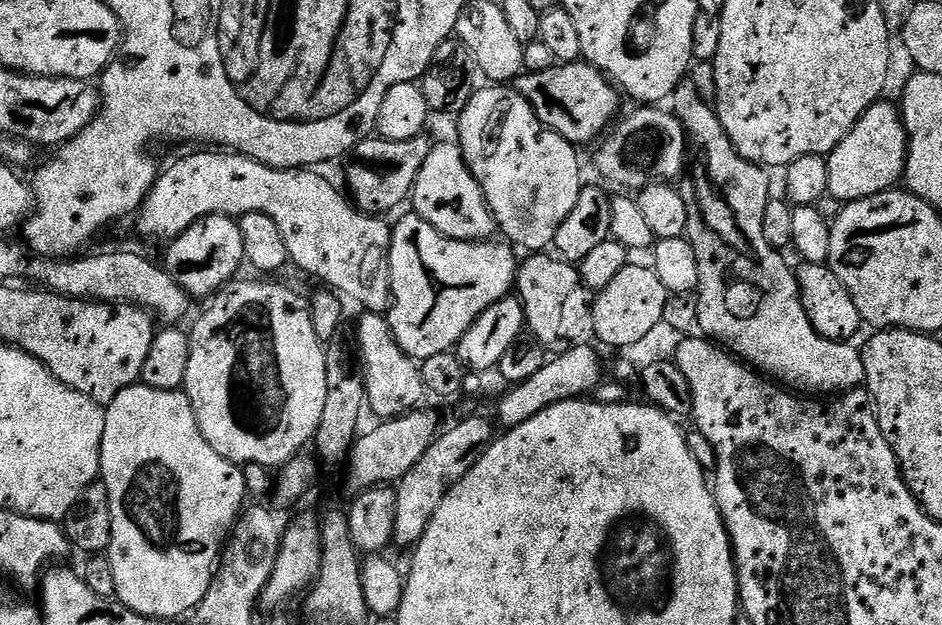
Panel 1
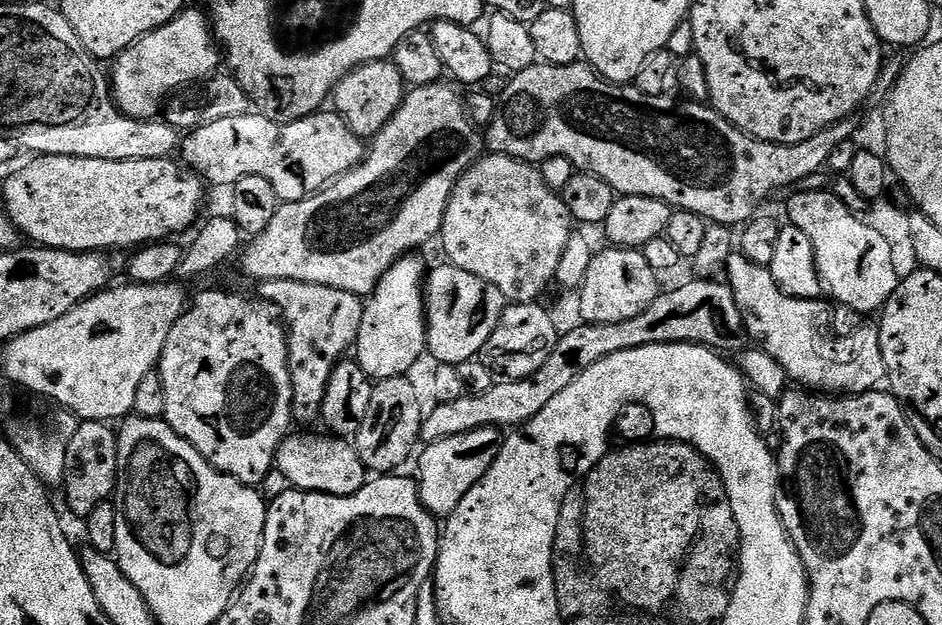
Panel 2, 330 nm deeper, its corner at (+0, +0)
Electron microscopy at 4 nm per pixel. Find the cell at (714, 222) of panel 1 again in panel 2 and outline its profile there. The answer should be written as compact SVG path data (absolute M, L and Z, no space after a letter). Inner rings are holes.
M733 254L726 269L726 283L732 289L734 302L738 302L738 310L742 314L742 322L747 339L755 347L760 348L788 375L789 381L798 383L816 394L839 394L842 396L859 396L862 392L879 389L885 383L886 373L882 346L880 345L880 329L872 324L867 315L842 308L827 299L803 300L782 294L778 282L774 282L772 273L767 268L750 262L742 254Z

